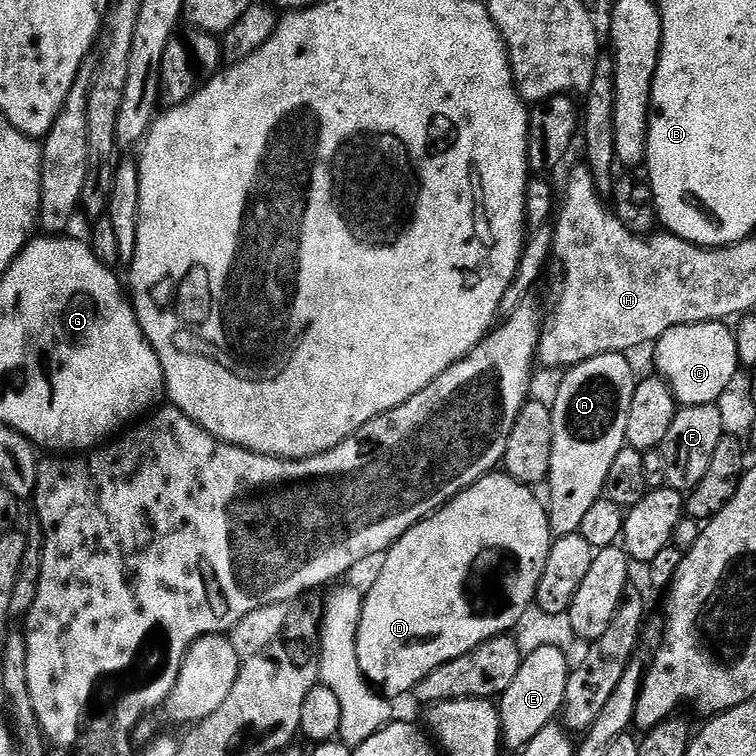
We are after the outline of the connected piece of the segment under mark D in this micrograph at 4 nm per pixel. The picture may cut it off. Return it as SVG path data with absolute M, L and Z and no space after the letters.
M497 470L494 472L489 472L487 476L483 476L478 482L474 482L465 492L459 492L457 496L449 500L444 507L440 508L438 511L433 512L432 515L428 516L424 520L420 520L414 525L410 530L406 530L406 534L402 534L402 538L398 538L392 547L388 549L387 552L383 553L382 561L384 560L384 565L380 568L380 573L376 576L376 581L369 586L368 592L366 588L366 595L364 596L364 605L362 606L362 618L360 619L360 625L358 626L358 662L360 663L360 669L364 671L364 676L368 679L368 683L375 686L385 697L393 698L392 696L404 696L415 689L418 682L422 682L422 678L426 678L426 674L430 674L430 670L438 670L438 666L442 666L446 662L450 662L454 658L462 658L462 654L466 654L470 650L474 650L478 646L482 646L486 641L492 640L495 636L503 636L505 634L511 633L516 627L516 623L522 614L525 613L526 609L534 604L536 598L536 591L538 590L538 582L542 578L542 570L546 570L546 558L550 554L552 549L553 534L552 527L548 524L548 510L543 499L540 500L535 496L533 489L527 484L519 484L514 478L510 478L503 471Z

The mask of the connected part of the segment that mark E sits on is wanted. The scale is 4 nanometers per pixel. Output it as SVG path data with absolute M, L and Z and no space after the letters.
M552 645L542 646L521 659L518 675L514 682L510 682L510 690L498 698L500 734L505 749L525 748L530 738L535 738L547 724L553 723L561 715L569 671L567 654Z

